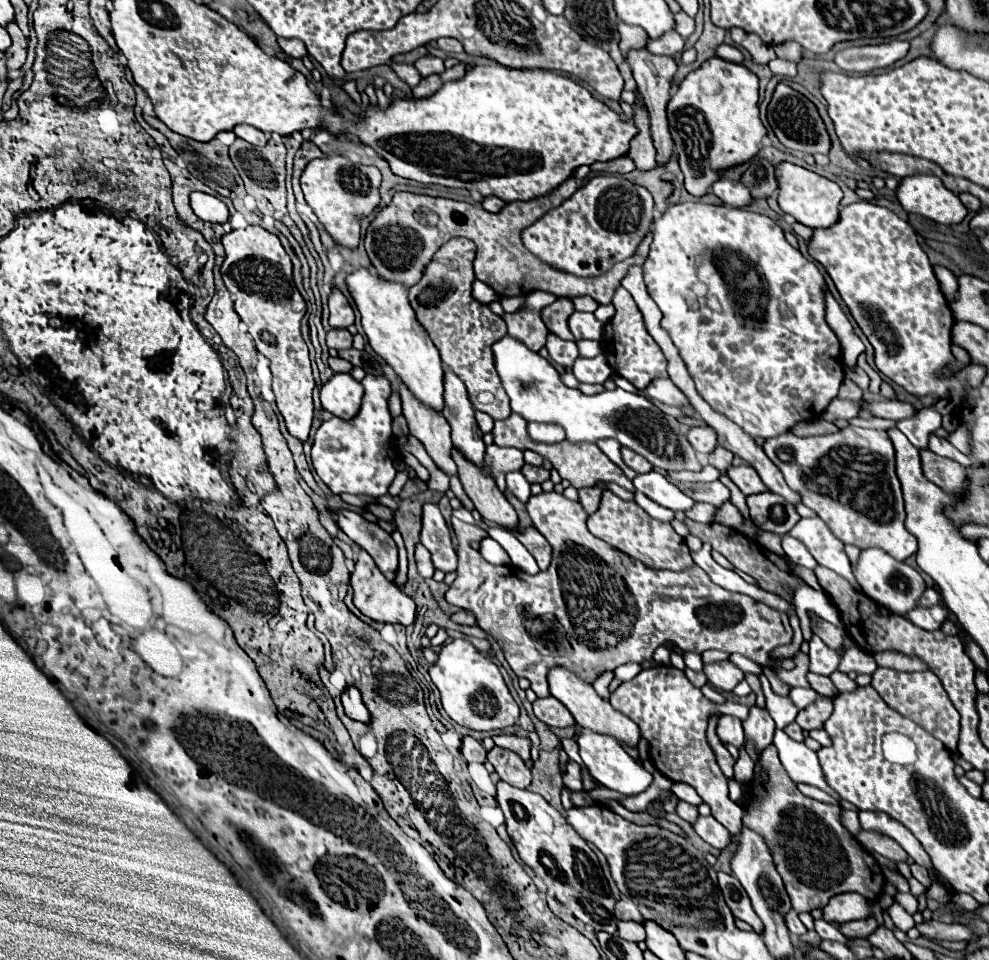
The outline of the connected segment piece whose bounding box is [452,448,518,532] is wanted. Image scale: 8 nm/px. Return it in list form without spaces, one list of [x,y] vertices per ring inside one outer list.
[[[454,448],[454,462],[458,464],[458,478],[474,502],[476,510],[482,514],[486,522],[494,522],[510,532],[518,532],[518,516],[514,506],[506,500],[506,496],[498,490],[492,476],[486,476],[480,468],[472,468],[472,464]]]

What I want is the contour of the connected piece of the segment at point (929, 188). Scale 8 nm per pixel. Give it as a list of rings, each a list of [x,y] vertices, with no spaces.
[[[908,176],[900,182],[896,196],[910,214],[926,216],[940,224],[958,224],[968,210],[936,176]]]

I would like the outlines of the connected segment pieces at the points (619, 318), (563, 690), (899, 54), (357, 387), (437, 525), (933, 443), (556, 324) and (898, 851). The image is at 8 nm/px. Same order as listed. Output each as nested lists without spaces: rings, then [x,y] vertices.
[[[620,286],[612,298],[612,304],[616,306],[616,316],[604,328],[604,336],[600,340],[602,352],[618,376],[628,378],[638,390],[644,390],[654,378],[666,376],[668,362],[666,362],[664,354],[660,352],[658,344],[654,342],[654,338],[644,328],[644,320],[640,316],[640,310],[636,308],[636,302],[632,300],[630,292]]]
[[[552,668],[548,672],[548,684],[550,684],[550,694],[554,698],[558,698],[572,712],[576,724],[580,724],[584,730],[592,730],[592,732],[598,732],[598,734],[610,734],[618,742],[624,742],[626,746],[636,746],[638,744],[638,740],[640,740],[640,728],[638,728],[638,724],[634,724],[628,716],[616,712],[610,706],[610,702],[602,700],[596,694],[596,690],[592,688],[592,684],[582,682],[576,674],[572,674],[566,668]]]
[[[892,40],[878,46],[852,46],[836,54],[834,62],[846,72],[872,72],[892,66],[896,60],[904,58],[908,52],[908,42]]]
[[[334,374],[322,388],[320,388],[320,400],[324,410],[332,412],[340,418],[354,418],[360,410],[364,388],[358,380],[354,380],[350,374]]]
[[[424,504],[422,508],[422,536],[420,542],[430,550],[434,568],[442,572],[456,570],[456,550],[450,540],[448,526],[436,504]]]
[[[930,434],[930,444],[928,444],[928,448],[932,450],[932,452],[936,452],[936,454],[940,454],[940,456],[946,456],[946,458],[952,458],[952,460],[956,460],[956,462],[960,462],[962,466],[966,466],[966,468],[970,468],[972,466],[972,462],[970,462],[970,458],[966,456],[966,454],[962,454],[962,452],[958,452],[946,438],[938,438],[936,434]]]
[[[558,298],[554,304],[544,308],[542,318],[544,318],[544,324],[548,326],[550,332],[554,332],[556,336],[560,336],[564,340],[576,341],[568,330],[568,318],[572,312],[574,312],[572,300],[570,298]]]
[[[862,830],[856,838],[858,838],[858,842],[864,848],[868,848],[872,852],[878,852],[884,858],[890,858],[890,860],[908,860],[908,854],[904,852],[904,848],[896,840],[892,840],[892,838],[884,836],[884,834]]]

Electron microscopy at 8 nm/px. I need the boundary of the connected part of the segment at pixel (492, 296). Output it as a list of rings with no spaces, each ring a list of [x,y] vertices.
[[[475,280],[472,287],[472,295],[476,300],[482,302],[483,304],[490,304],[490,302],[500,300],[501,297],[486,284],[482,284],[480,280]]]

